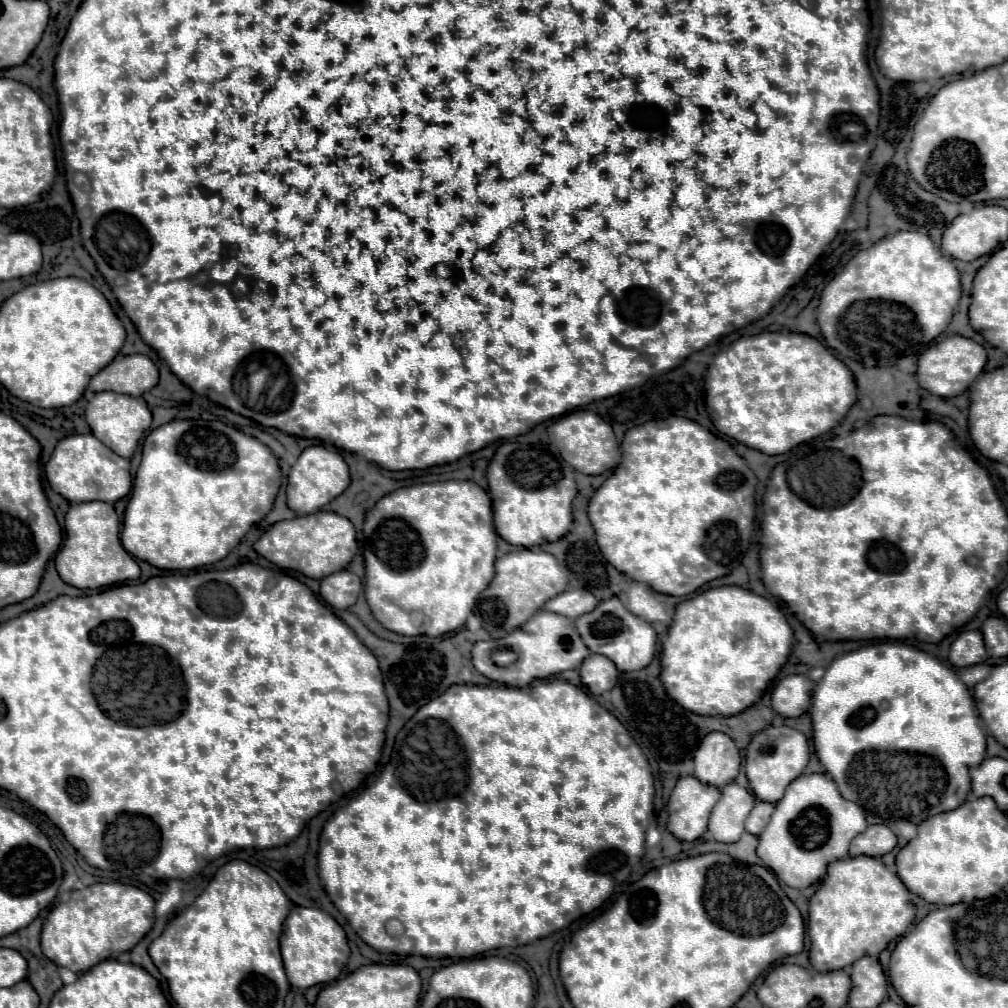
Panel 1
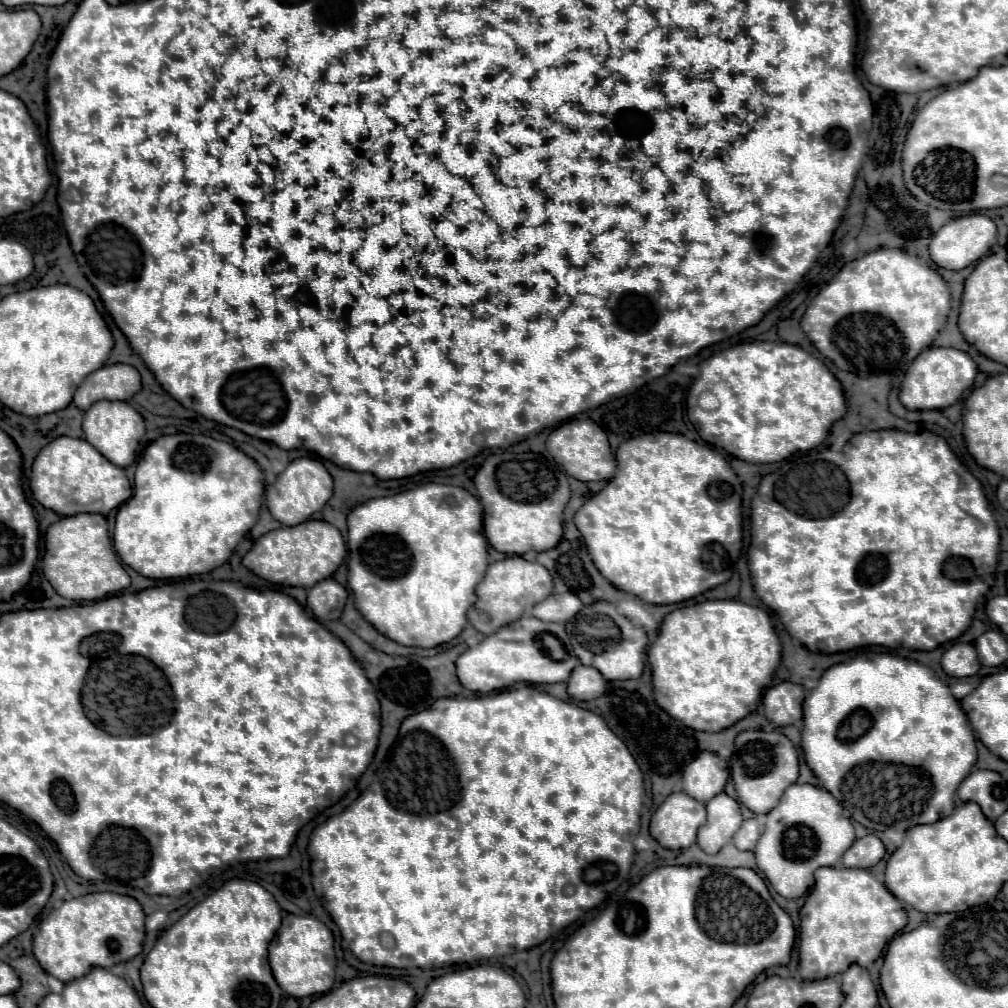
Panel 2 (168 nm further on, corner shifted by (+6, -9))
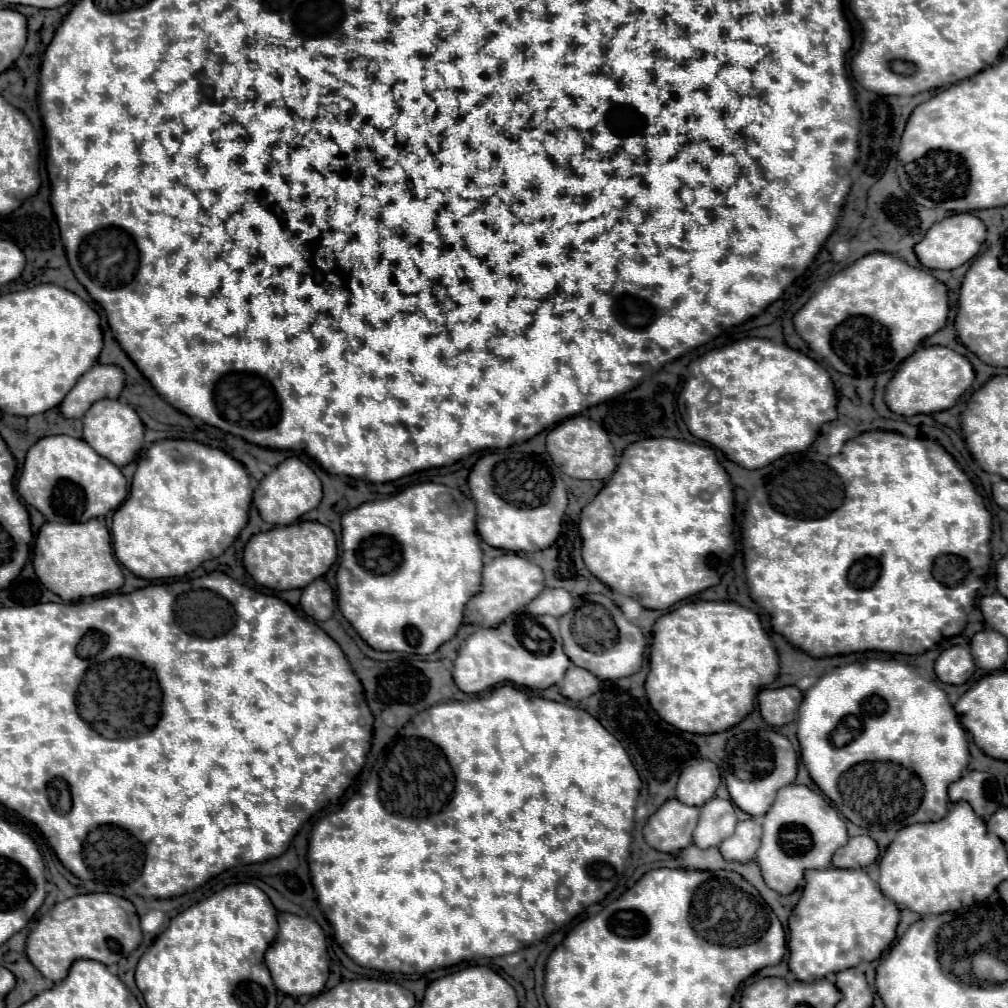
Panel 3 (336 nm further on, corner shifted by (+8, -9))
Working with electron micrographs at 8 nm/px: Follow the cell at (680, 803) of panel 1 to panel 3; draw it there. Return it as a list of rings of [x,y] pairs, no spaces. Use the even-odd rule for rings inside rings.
[[[664,802],[644,826],[644,840],[648,846],[660,852],[676,854],[692,844],[692,830],[696,828],[700,810],[684,806],[682,802]]]

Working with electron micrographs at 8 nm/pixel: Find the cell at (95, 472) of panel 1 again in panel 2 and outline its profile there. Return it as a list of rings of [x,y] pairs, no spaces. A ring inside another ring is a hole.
[[[60,436],[40,450],[32,466],[30,478],[32,496],[46,508],[60,516],[74,516],[82,512],[96,512],[106,516],[116,506],[132,496],[132,486],[124,468],[108,462],[94,446],[80,438]]]

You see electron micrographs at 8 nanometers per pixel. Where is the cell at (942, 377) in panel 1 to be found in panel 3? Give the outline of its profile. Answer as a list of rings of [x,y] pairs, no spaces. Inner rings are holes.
[[[922,346],[902,362],[898,372],[886,384],[884,402],[894,414],[900,416],[934,414],[952,408],[956,400],[972,386],[972,382],[974,370],[964,356],[944,346]]]

